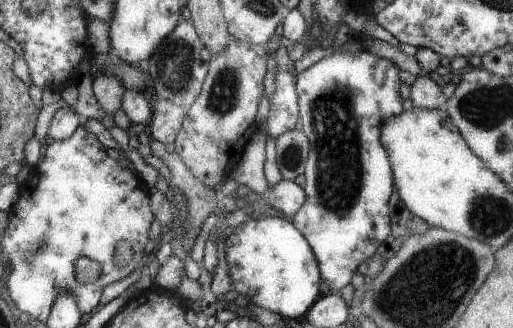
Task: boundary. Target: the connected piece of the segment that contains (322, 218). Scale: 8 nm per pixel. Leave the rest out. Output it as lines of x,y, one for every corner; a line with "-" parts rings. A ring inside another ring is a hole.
365,49
356,54
340,51
324,56
296,78
300,128
311,144
308,145
304,169
305,199
292,216
292,226
307,239
319,263
320,278
330,290
339,291
342,286
350,284
350,276
354,270
358,272
358,264
370,258
390,234
388,198
395,182
392,182
391,159
380,142
380,134
384,122
402,112
398,88
398,68
390,60

